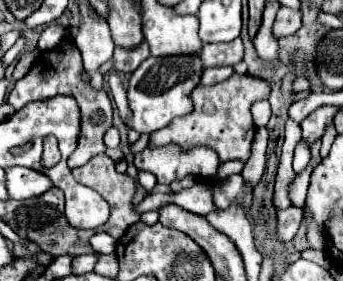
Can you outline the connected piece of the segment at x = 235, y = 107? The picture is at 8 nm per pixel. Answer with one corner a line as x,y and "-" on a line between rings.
233,73
227,81
221,81
217,85
205,87
199,85
193,91
193,103
195,109
179,117
179,123
169,123
163,127
163,131
151,133
149,145
167,145
167,143
179,143
181,147
193,147
193,145
209,145
211,149
217,151
221,161
229,159
243,159
247,161
251,153
251,141
255,135
255,123
251,119
251,105
255,101
267,99
269,97
269,85
267,81
261,81
251,75
237,75

